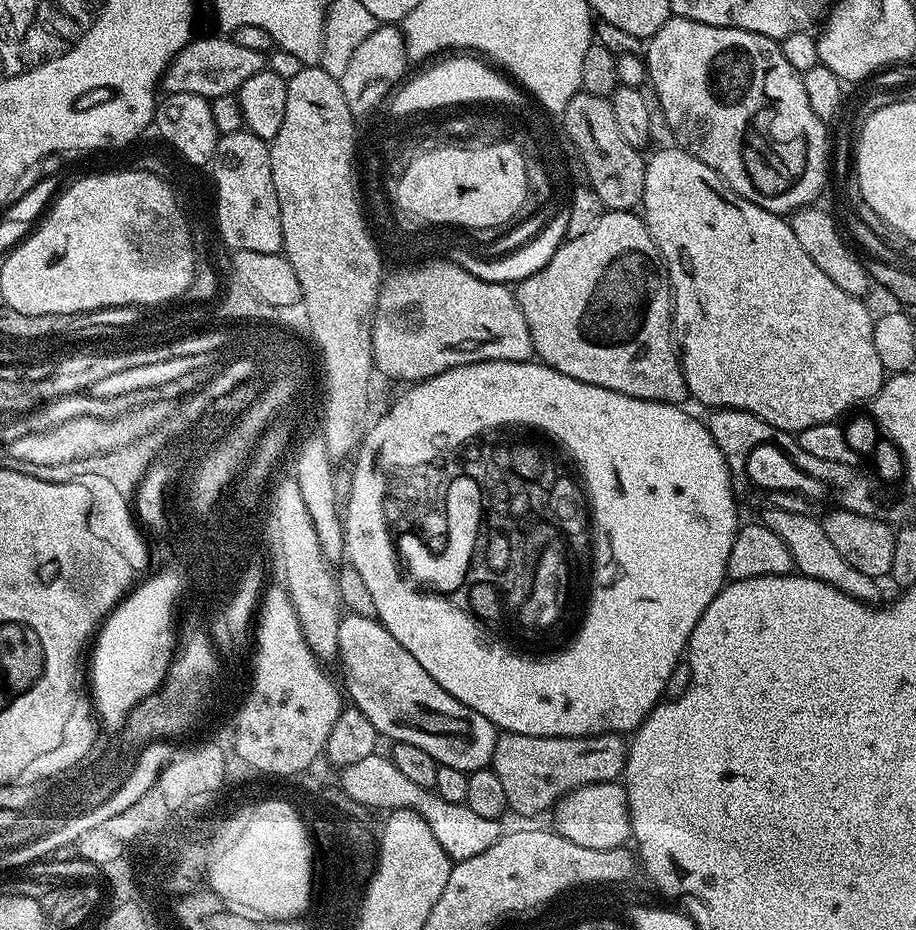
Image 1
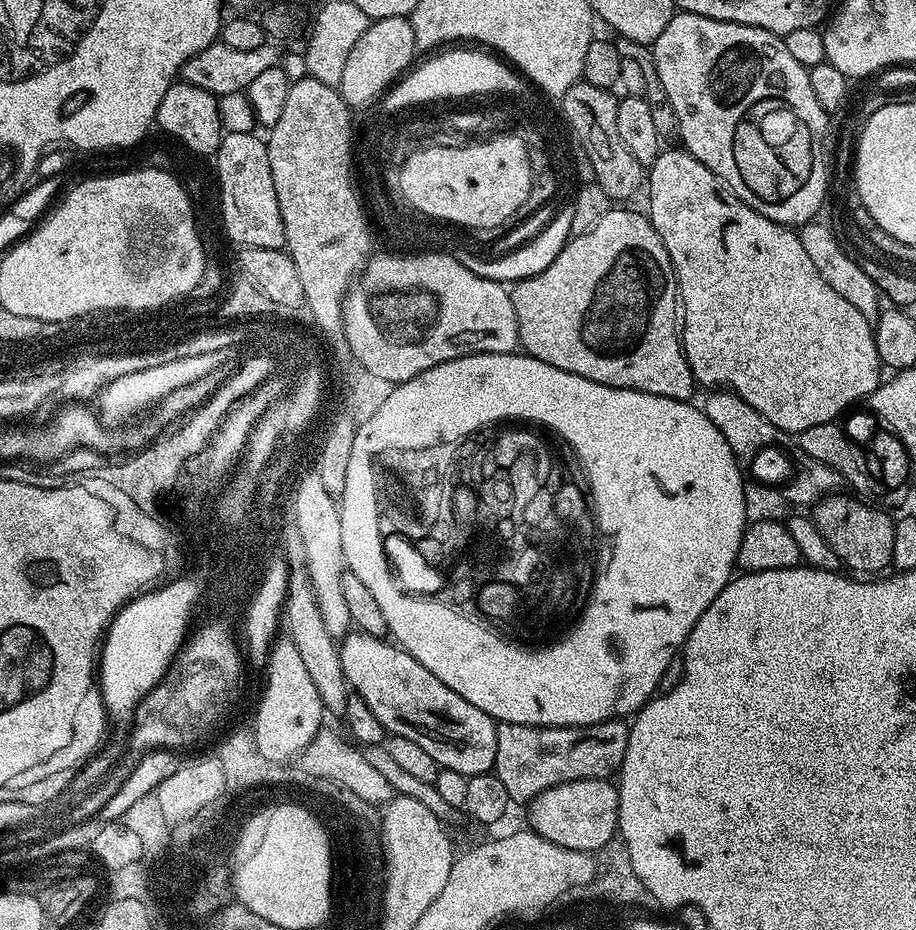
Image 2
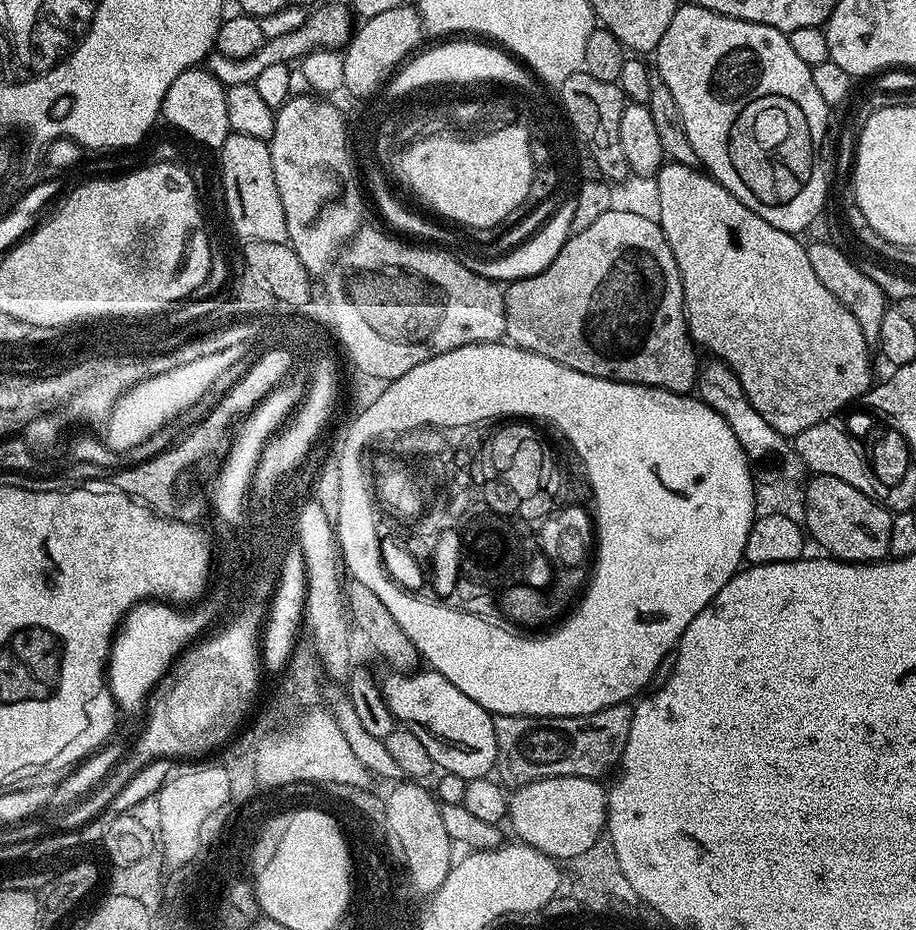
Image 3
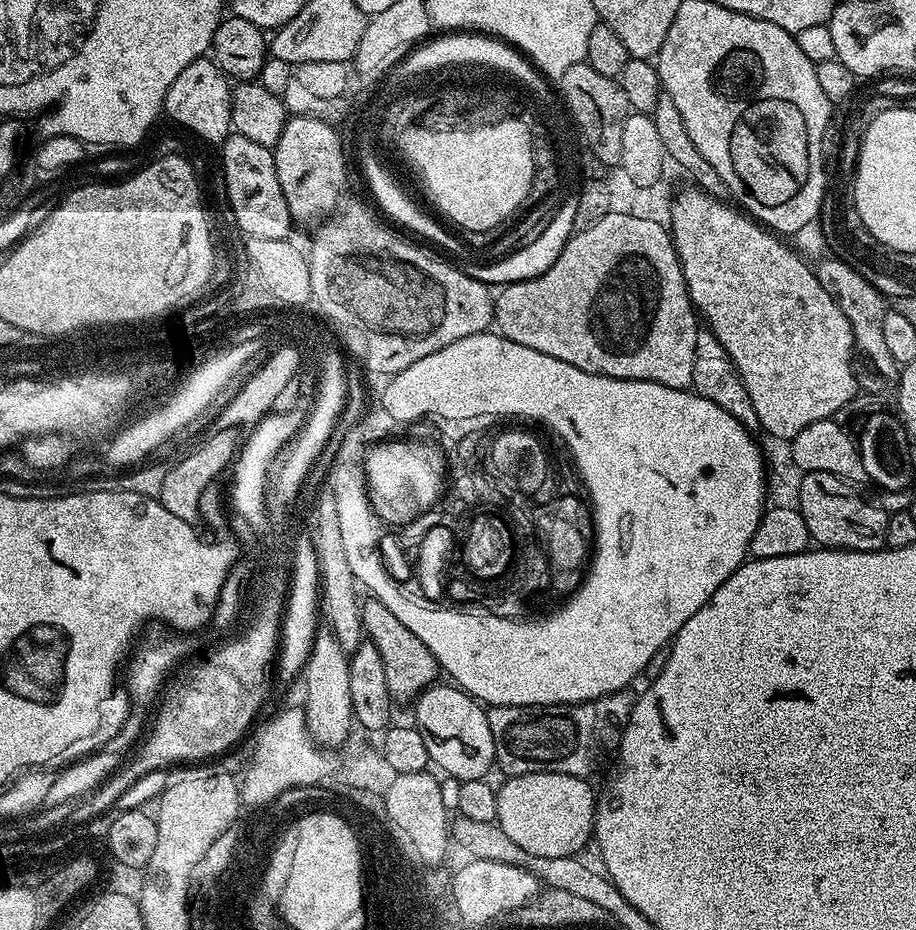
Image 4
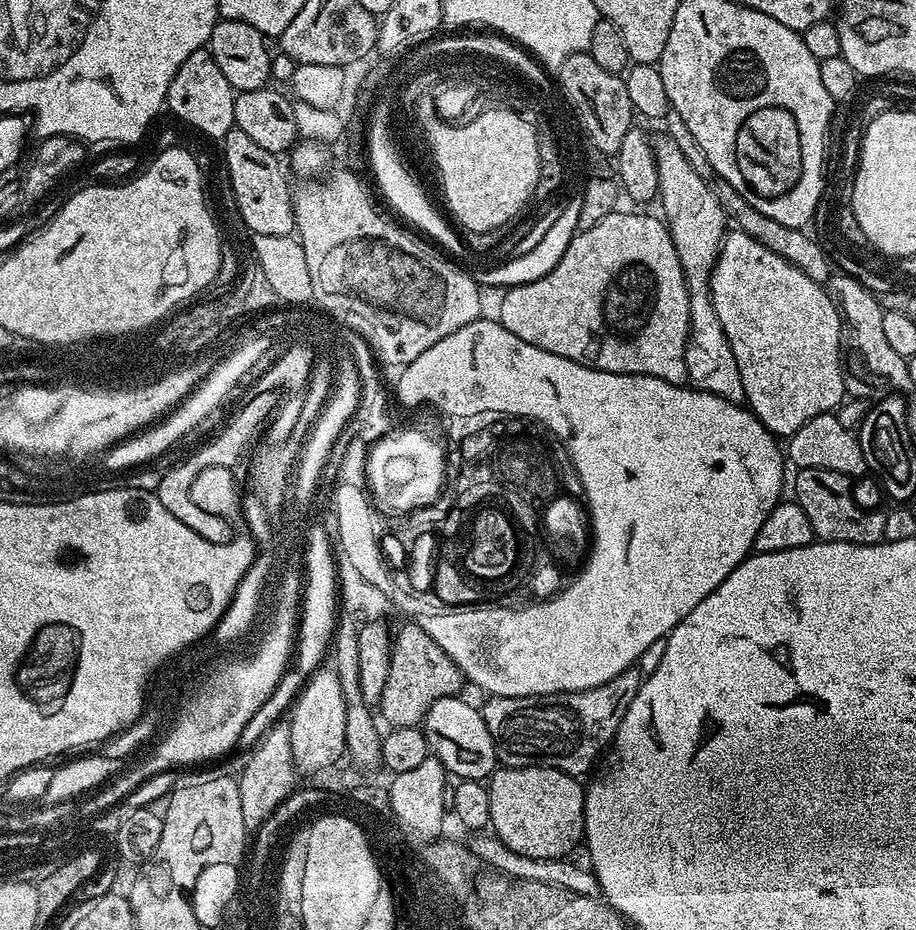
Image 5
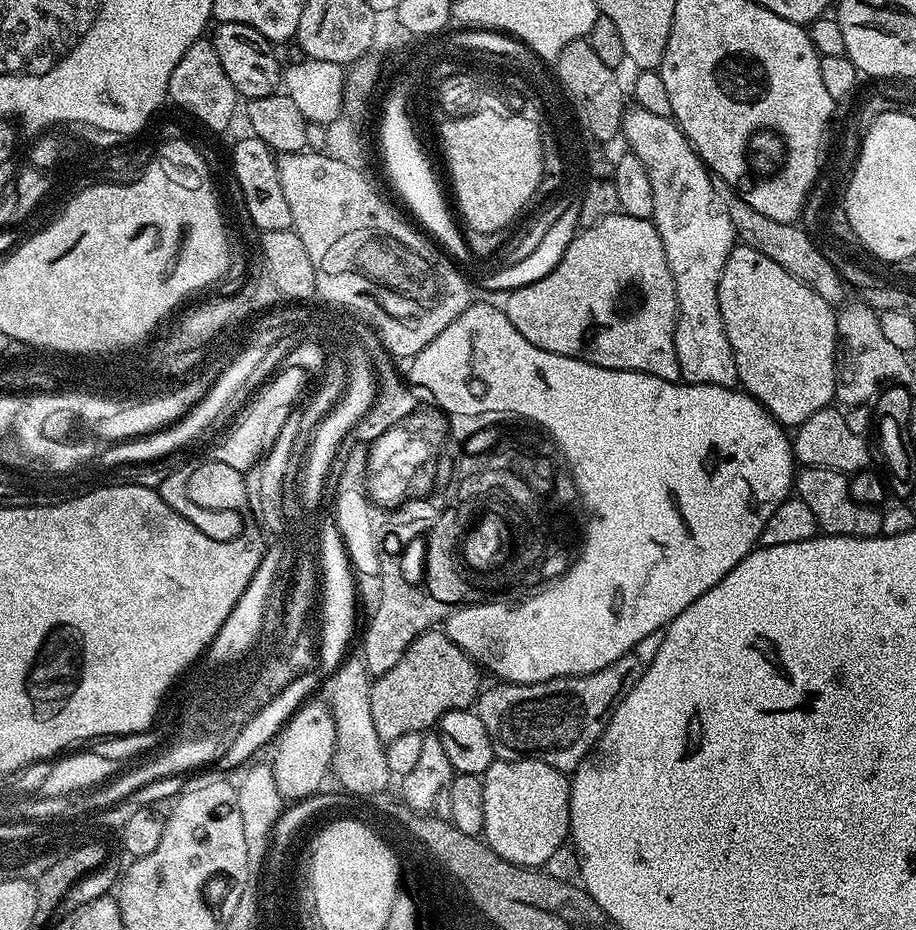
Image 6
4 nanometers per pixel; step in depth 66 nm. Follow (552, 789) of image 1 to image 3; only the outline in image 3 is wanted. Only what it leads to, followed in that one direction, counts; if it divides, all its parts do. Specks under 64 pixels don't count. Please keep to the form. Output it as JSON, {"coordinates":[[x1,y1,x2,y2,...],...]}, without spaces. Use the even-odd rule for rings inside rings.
{"coordinates":[[631,703,615,704,614,706,606,706,602,710,598,710,594,714,586,714,585,716,519,716,518,714,506,714,505,716,495,717,494,737,497,742,497,758,495,767,498,769,498,779,501,784,509,789,515,790,521,788,524,784,529,784,535,780,542,778,554,778,555,776,591,776,593,778,603,777,603,772,608,772,619,765,622,754,626,750,626,738,630,738,630,722,632,721,633,705]]}

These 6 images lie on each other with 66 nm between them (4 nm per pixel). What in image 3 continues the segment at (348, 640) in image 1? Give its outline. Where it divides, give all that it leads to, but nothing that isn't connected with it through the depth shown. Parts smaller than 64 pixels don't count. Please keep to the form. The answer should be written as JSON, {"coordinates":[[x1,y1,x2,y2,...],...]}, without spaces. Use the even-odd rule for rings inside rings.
{"coordinates":[[431,670,420,671,405,674,390,672,384,680,381,679,381,692,393,716,421,739,422,746,429,751,430,758,434,759,441,771,458,775,465,780,488,776,495,769,497,758,492,714,463,694,462,690,458,690,449,679]]}

